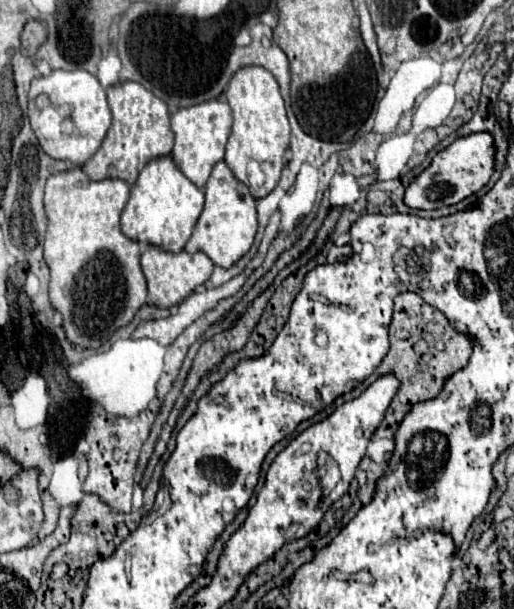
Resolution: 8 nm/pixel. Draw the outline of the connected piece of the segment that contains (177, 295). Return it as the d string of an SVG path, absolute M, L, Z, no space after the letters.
M146 246L146 250L142 252L142 272L148 282L148 304L156 308L172 308L180 304L194 292L196 286L206 284L212 270L214 270L214 264L202 252L188 254L182 250L178 254L170 254L154 246Z

